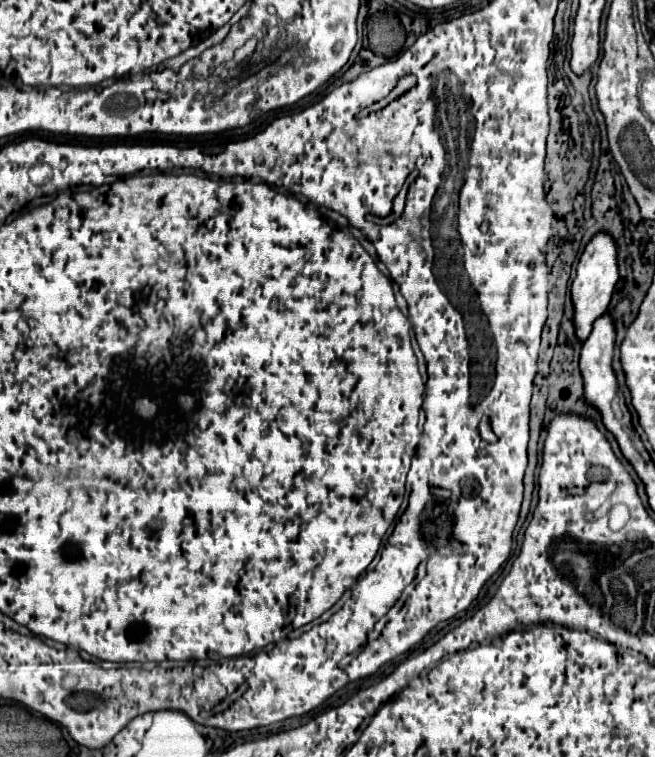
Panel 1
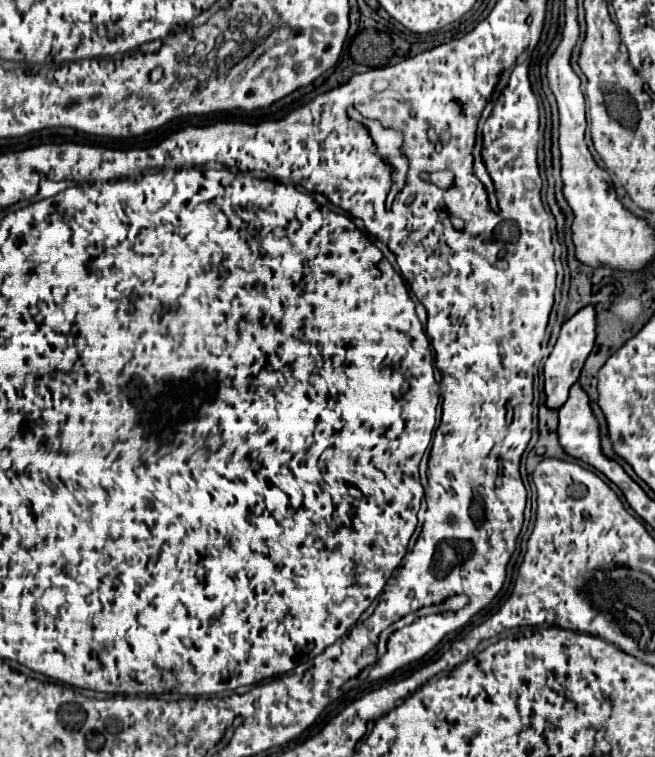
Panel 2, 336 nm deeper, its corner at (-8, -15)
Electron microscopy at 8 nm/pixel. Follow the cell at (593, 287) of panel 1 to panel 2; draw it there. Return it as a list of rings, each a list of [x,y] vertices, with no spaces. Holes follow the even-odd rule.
[[[584,307],[580,309],[574,317],[570,317],[558,335],[558,341],[550,353],[550,359],[546,359],[544,365],[544,393],[546,393],[546,407],[548,409],[560,409],[566,399],[568,399],[568,391],[570,387],[578,381],[582,365],[586,361],[586,357],[590,355],[592,347],[594,347],[594,339],[596,339],[596,313],[594,307]]]

